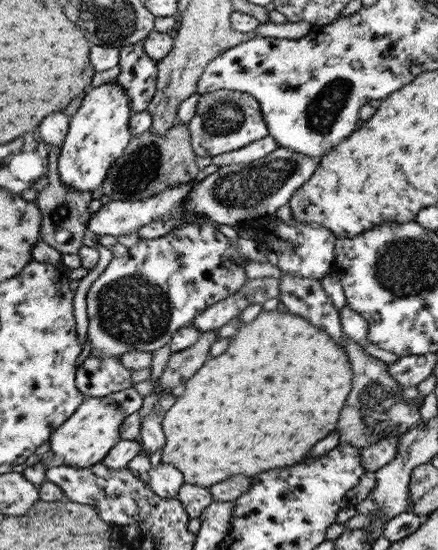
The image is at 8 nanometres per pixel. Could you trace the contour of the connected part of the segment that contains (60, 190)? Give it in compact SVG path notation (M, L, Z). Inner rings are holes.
M49 147L48 153L48 171L46 176L50 182L48 186L42 191L37 193L36 204L42 212L42 228L40 232L40 241L47 243L50 247L65 253L77 253L77 251L83 246L82 241L84 239L84 233L88 230L88 223L90 219L90 209L88 206L93 200L93 190L80 191L74 190L72 187L64 184L60 180L60 174L58 174L58 158L61 150L58 147ZM66 230L72 233L72 237L65 243L58 243L55 239L56 231Z

